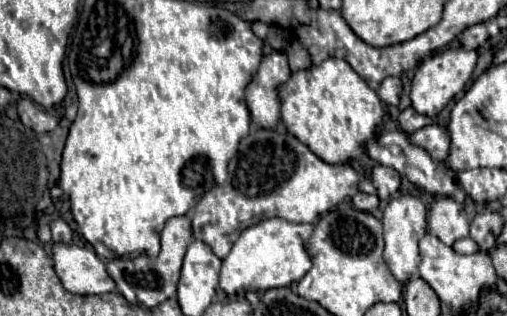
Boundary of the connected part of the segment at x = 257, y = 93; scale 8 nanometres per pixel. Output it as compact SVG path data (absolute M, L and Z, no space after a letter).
M279 50L263 56L251 84L245 88L245 100L251 118L261 128L275 128L279 120L279 96L277 86L291 76L287 56Z

